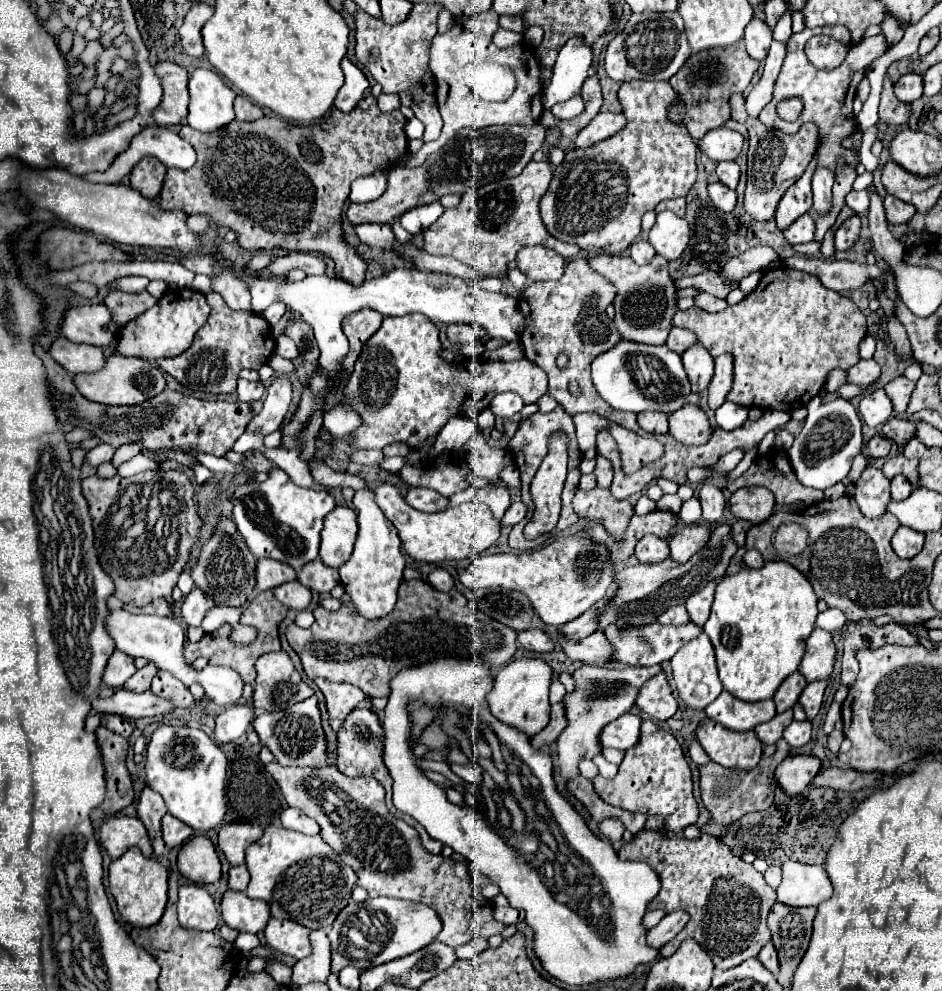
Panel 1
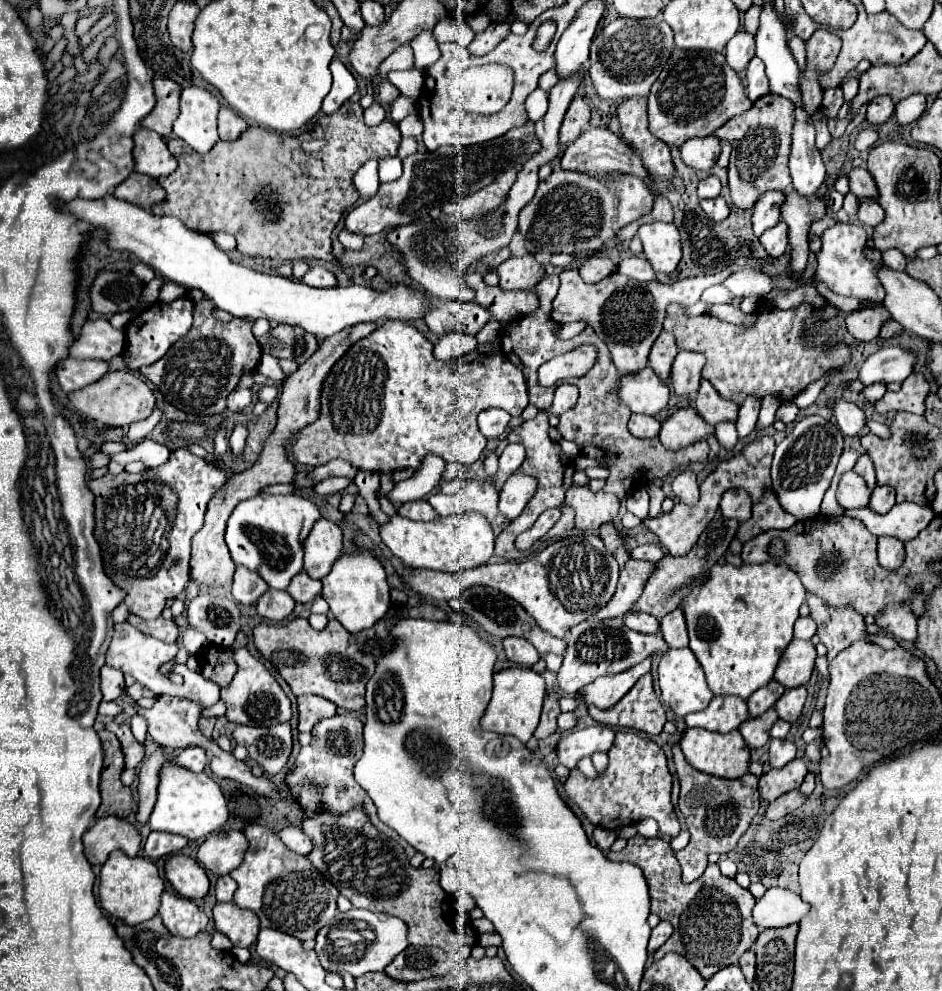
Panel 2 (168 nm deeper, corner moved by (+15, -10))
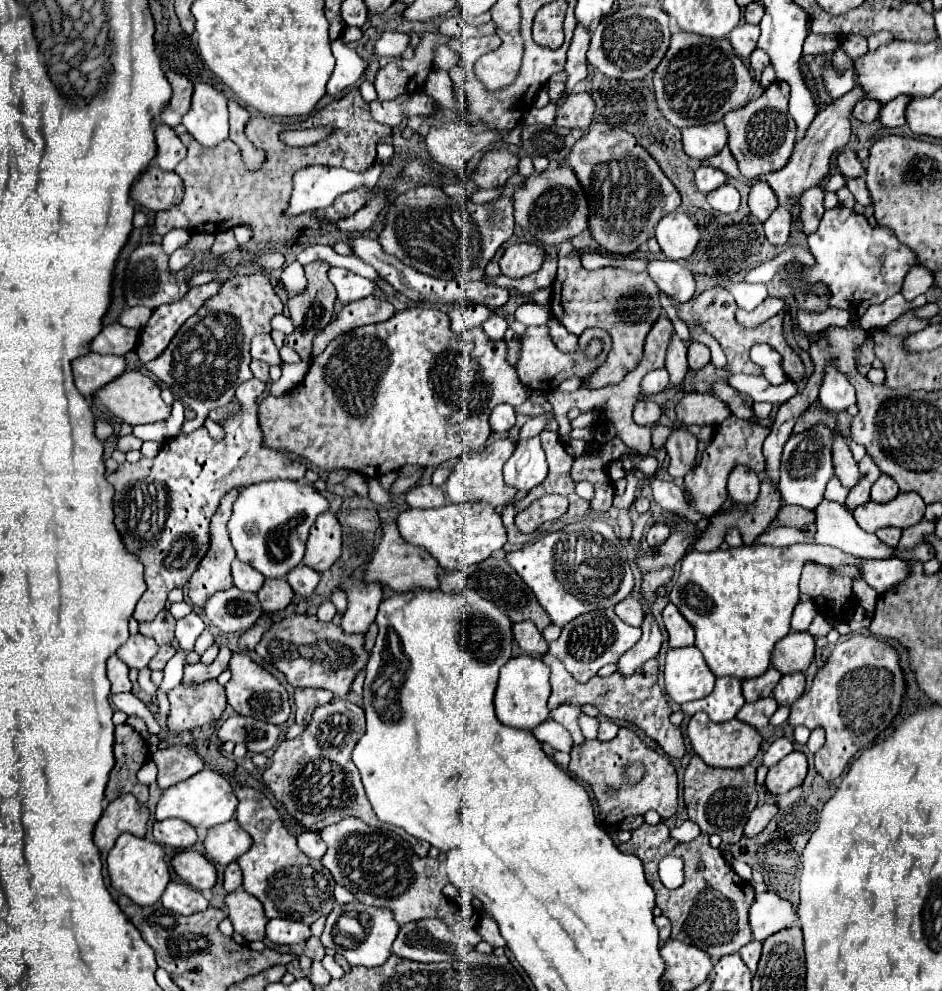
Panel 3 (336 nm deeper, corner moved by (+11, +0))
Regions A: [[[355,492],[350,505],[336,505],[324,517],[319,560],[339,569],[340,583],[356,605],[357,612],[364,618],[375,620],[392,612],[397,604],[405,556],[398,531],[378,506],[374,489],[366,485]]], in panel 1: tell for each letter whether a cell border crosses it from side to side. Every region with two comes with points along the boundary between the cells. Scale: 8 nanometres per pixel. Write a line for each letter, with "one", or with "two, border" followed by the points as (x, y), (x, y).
A: two, border (349, 505), (356, 513), (358, 529), (351, 554), (339, 569)

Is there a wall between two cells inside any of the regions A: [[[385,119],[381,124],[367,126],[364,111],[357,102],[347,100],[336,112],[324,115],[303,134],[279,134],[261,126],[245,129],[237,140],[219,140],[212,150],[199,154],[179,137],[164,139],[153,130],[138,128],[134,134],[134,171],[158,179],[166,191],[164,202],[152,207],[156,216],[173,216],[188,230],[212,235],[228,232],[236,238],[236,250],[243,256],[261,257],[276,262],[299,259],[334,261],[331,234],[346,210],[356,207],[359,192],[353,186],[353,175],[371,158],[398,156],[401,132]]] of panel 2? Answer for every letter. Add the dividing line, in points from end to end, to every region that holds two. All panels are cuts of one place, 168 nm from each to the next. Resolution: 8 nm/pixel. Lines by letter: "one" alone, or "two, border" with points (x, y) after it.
A: two, border (166, 139), (166, 146), (177, 160), (177, 166), (170, 173), (158, 179)

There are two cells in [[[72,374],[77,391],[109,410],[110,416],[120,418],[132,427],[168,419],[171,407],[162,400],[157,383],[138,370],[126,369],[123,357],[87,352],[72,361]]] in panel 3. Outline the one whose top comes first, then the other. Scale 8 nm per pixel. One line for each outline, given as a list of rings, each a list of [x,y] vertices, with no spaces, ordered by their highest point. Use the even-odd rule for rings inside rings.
[[[87,352],[72,361],[72,374],[77,391],[91,399],[94,392],[126,370],[123,357]]]
[[[126,369],[117,378],[94,392],[91,400],[106,407],[111,417],[115,414],[117,418],[120,418],[119,422],[125,422],[135,427],[168,419],[171,407],[162,400],[160,392],[162,390],[149,376],[144,376],[138,370]]]

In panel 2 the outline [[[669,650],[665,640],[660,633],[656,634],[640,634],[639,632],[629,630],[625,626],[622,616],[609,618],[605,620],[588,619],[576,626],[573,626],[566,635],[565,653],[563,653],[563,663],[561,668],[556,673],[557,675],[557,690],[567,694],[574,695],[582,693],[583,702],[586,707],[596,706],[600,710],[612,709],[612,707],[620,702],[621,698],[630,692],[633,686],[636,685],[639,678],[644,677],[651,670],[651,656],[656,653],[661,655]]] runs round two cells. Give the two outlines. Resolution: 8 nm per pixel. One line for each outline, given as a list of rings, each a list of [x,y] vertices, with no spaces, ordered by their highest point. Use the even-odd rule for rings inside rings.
[[[622,616],[605,620],[588,619],[573,626],[566,635],[563,663],[556,673],[557,690],[574,695],[594,682],[597,677],[617,674],[636,666],[645,658],[656,653],[661,655],[669,650],[660,633],[640,634],[625,626]]]
[[[648,657],[624,672],[597,677],[594,682],[582,688],[584,705],[593,705],[600,710],[612,709],[632,690],[639,678],[650,672],[651,660],[652,658]]]

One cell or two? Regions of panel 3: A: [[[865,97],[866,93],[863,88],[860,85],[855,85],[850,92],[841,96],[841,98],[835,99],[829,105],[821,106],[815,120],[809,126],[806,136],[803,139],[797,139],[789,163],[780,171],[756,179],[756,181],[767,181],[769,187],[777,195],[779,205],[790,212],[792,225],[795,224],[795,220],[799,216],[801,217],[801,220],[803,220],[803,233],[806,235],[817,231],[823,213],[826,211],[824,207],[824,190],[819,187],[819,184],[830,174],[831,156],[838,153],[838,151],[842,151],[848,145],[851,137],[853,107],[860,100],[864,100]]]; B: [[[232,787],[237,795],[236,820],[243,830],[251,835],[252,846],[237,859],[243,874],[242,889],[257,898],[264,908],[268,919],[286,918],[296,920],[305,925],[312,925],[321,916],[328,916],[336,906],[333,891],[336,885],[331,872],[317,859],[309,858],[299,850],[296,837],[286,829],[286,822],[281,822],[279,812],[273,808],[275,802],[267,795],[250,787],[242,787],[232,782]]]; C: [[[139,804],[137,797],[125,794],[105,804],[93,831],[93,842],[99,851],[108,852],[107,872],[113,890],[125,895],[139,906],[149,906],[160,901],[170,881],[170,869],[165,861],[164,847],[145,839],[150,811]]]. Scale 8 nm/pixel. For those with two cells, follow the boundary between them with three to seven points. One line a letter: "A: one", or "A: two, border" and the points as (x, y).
A: two, border (818, 187), (810, 187), (800, 196), (800, 215)
B: one
C: two, border (144, 837), (136, 837), (131, 833), (124, 832), (114, 842), (109, 851)

